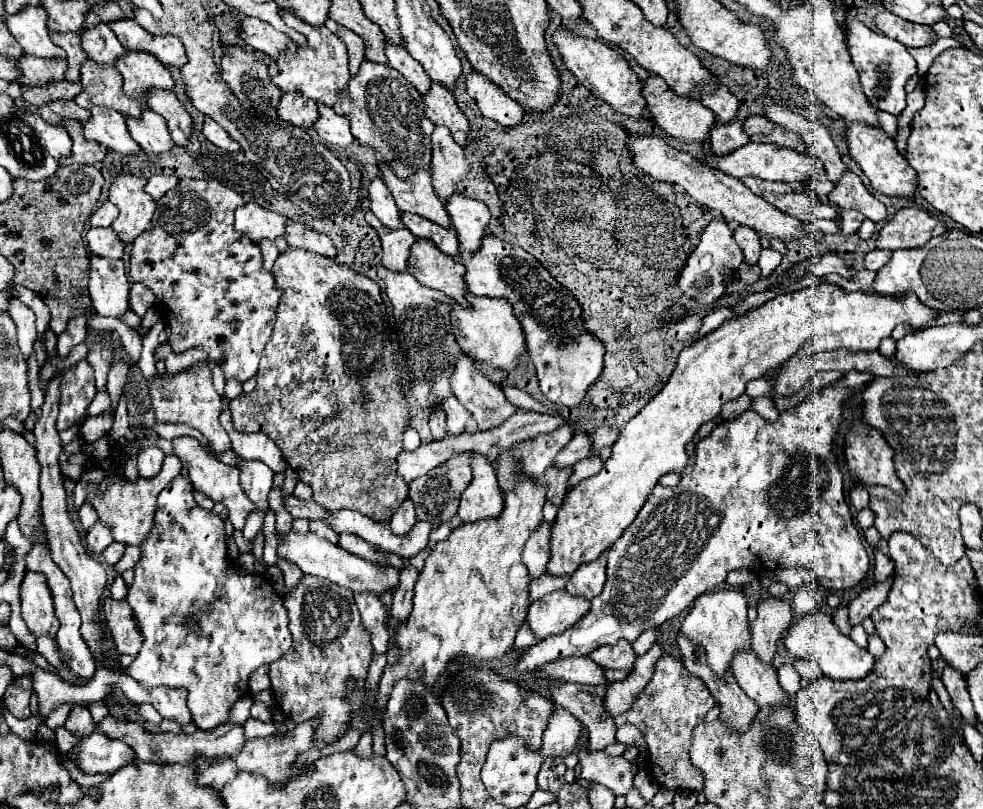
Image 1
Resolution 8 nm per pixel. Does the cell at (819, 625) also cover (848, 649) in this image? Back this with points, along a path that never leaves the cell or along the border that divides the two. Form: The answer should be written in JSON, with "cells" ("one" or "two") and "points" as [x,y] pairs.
{"cells":"one","points":[[835,638]]}

